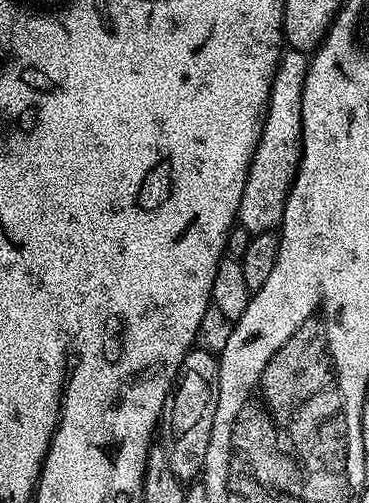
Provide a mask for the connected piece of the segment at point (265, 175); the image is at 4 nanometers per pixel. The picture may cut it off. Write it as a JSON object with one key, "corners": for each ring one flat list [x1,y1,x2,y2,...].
{"corners":[[294,50,284,51,279,58,279,65,275,71,275,81,271,83,271,93,267,99,267,110,263,118,263,127,259,129,259,141,255,147,255,153,251,159,251,165,247,168,247,181,241,194,239,203,238,223,252,234,256,232,270,232,278,229,283,221,283,207,287,201,287,192,295,181,295,169,299,166,299,155,303,149,303,123,301,123,301,94,303,83,307,73,307,52]]}

